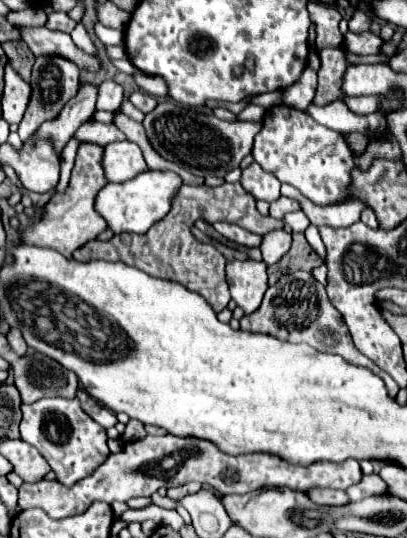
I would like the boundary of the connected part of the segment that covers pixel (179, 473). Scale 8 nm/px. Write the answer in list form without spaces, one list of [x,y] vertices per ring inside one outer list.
[[[173,434],[167,436],[145,436],[141,440],[133,440],[127,442],[121,452],[111,454],[91,476],[79,480],[75,486],[67,488],[59,482],[49,482],[49,480],[41,480],[41,482],[33,482],[33,484],[21,484],[19,486],[19,506],[23,510],[27,508],[41,508],[43,512],[47,512],[51,518],[59,520],[59,518],[67,518],[67,516],[75,516],[81,514],[89,508],[91,502],[101,500],[101,502],[125,502],[129,498],[135,496],[151,496],[153,492],[157,492],[159,488],[173,488],[173,486],[183,486],[191,480],[201,482],[203,486],[213,488],[217,494],[245,494],[251,490],[257,490],[261,486],[289,486],[293,490],[301,490],[301,492],[309,492],[313,488],[337,488],[337,490],[347,490],[347,486],[353,486],[357,482],[361,482],[363,472],[357,460],[345,460],[345,464],[333,464],[333,462],[319,462],[319,464],[311,464],[311,466],[293,466],[277,456],[271,454],[243,454],[243,456],[229,456],[225,452],[221,452],[215,444],[209,444],[209,440],[197,440],[197,438],[177,438]]]

